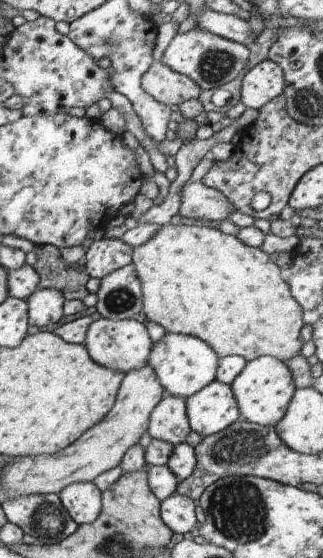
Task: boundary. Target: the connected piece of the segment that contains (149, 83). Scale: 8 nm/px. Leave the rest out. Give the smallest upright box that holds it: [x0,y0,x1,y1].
[141,61,202,107]

